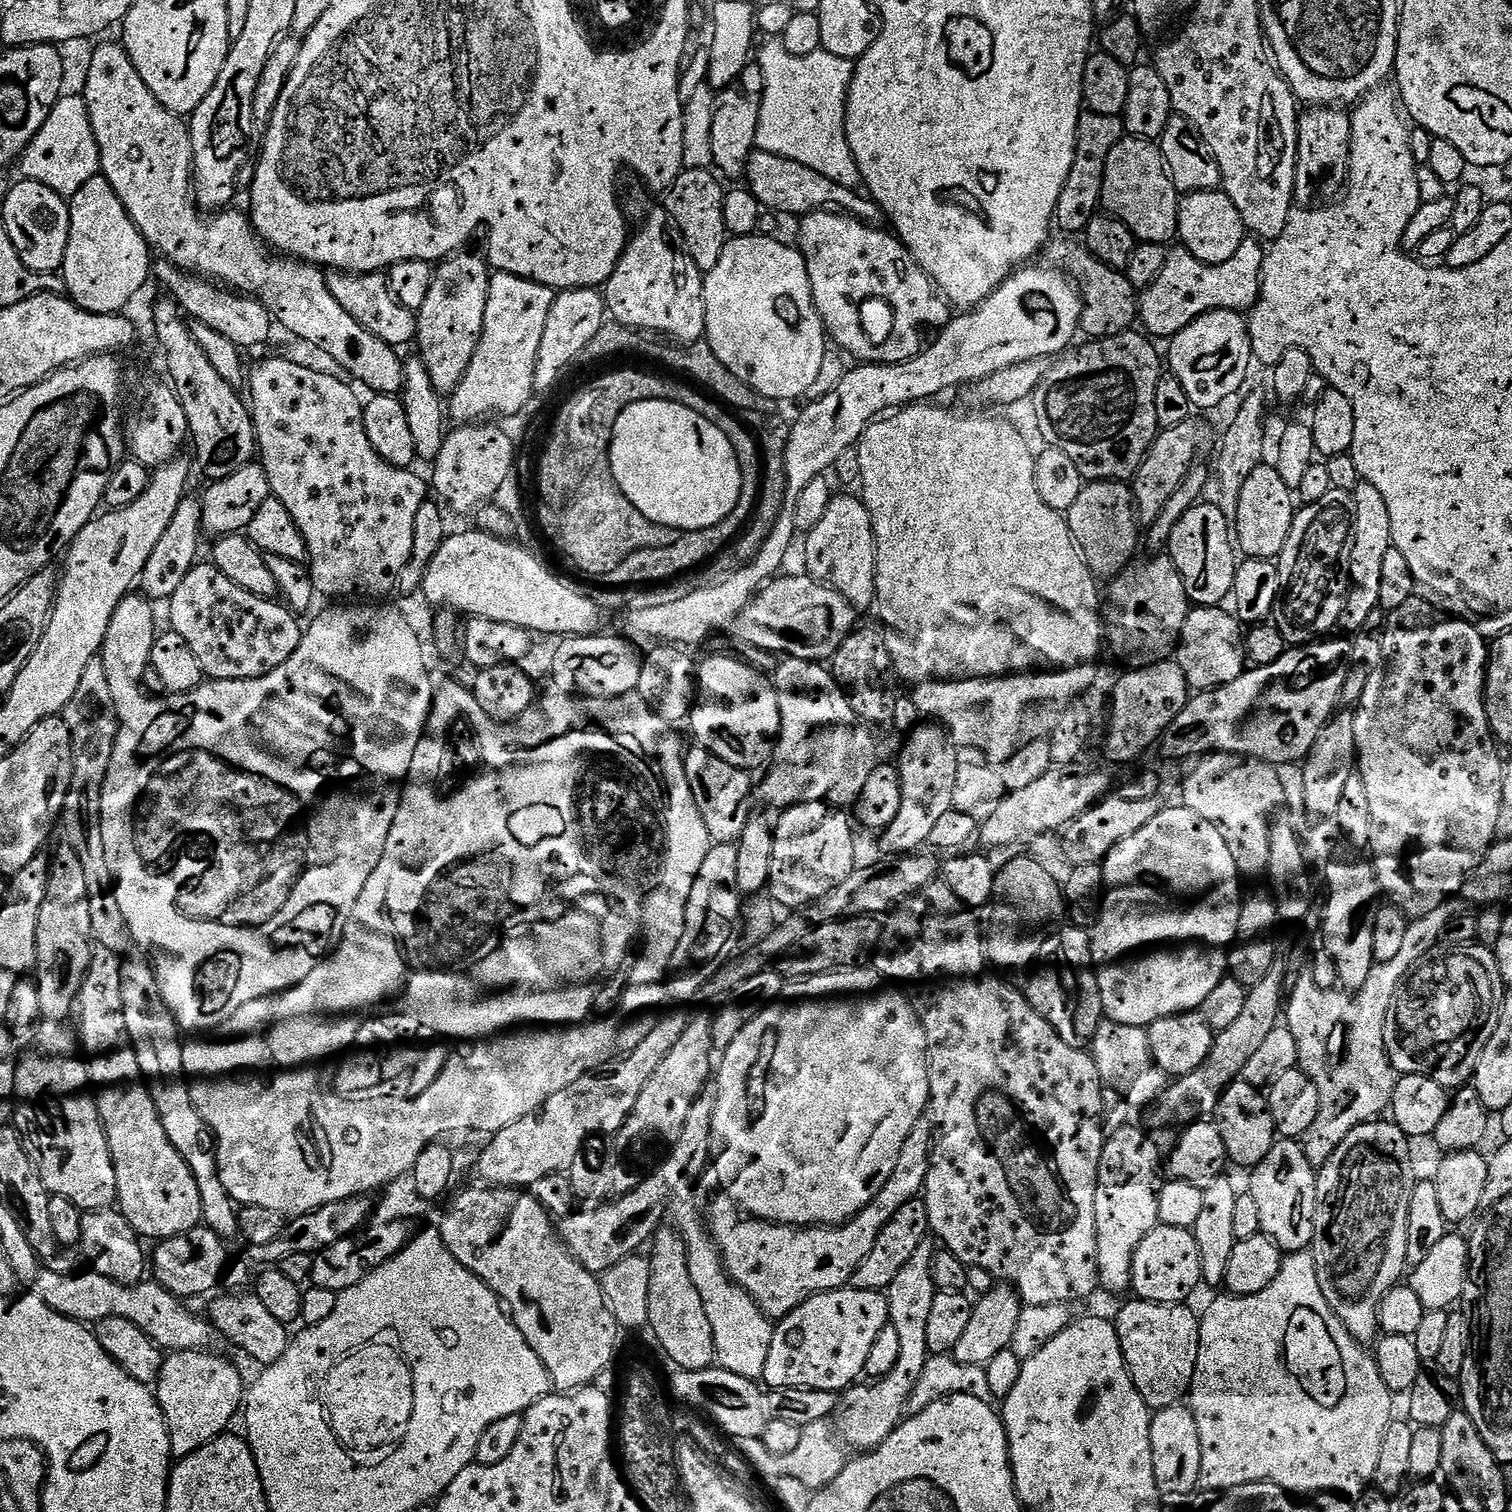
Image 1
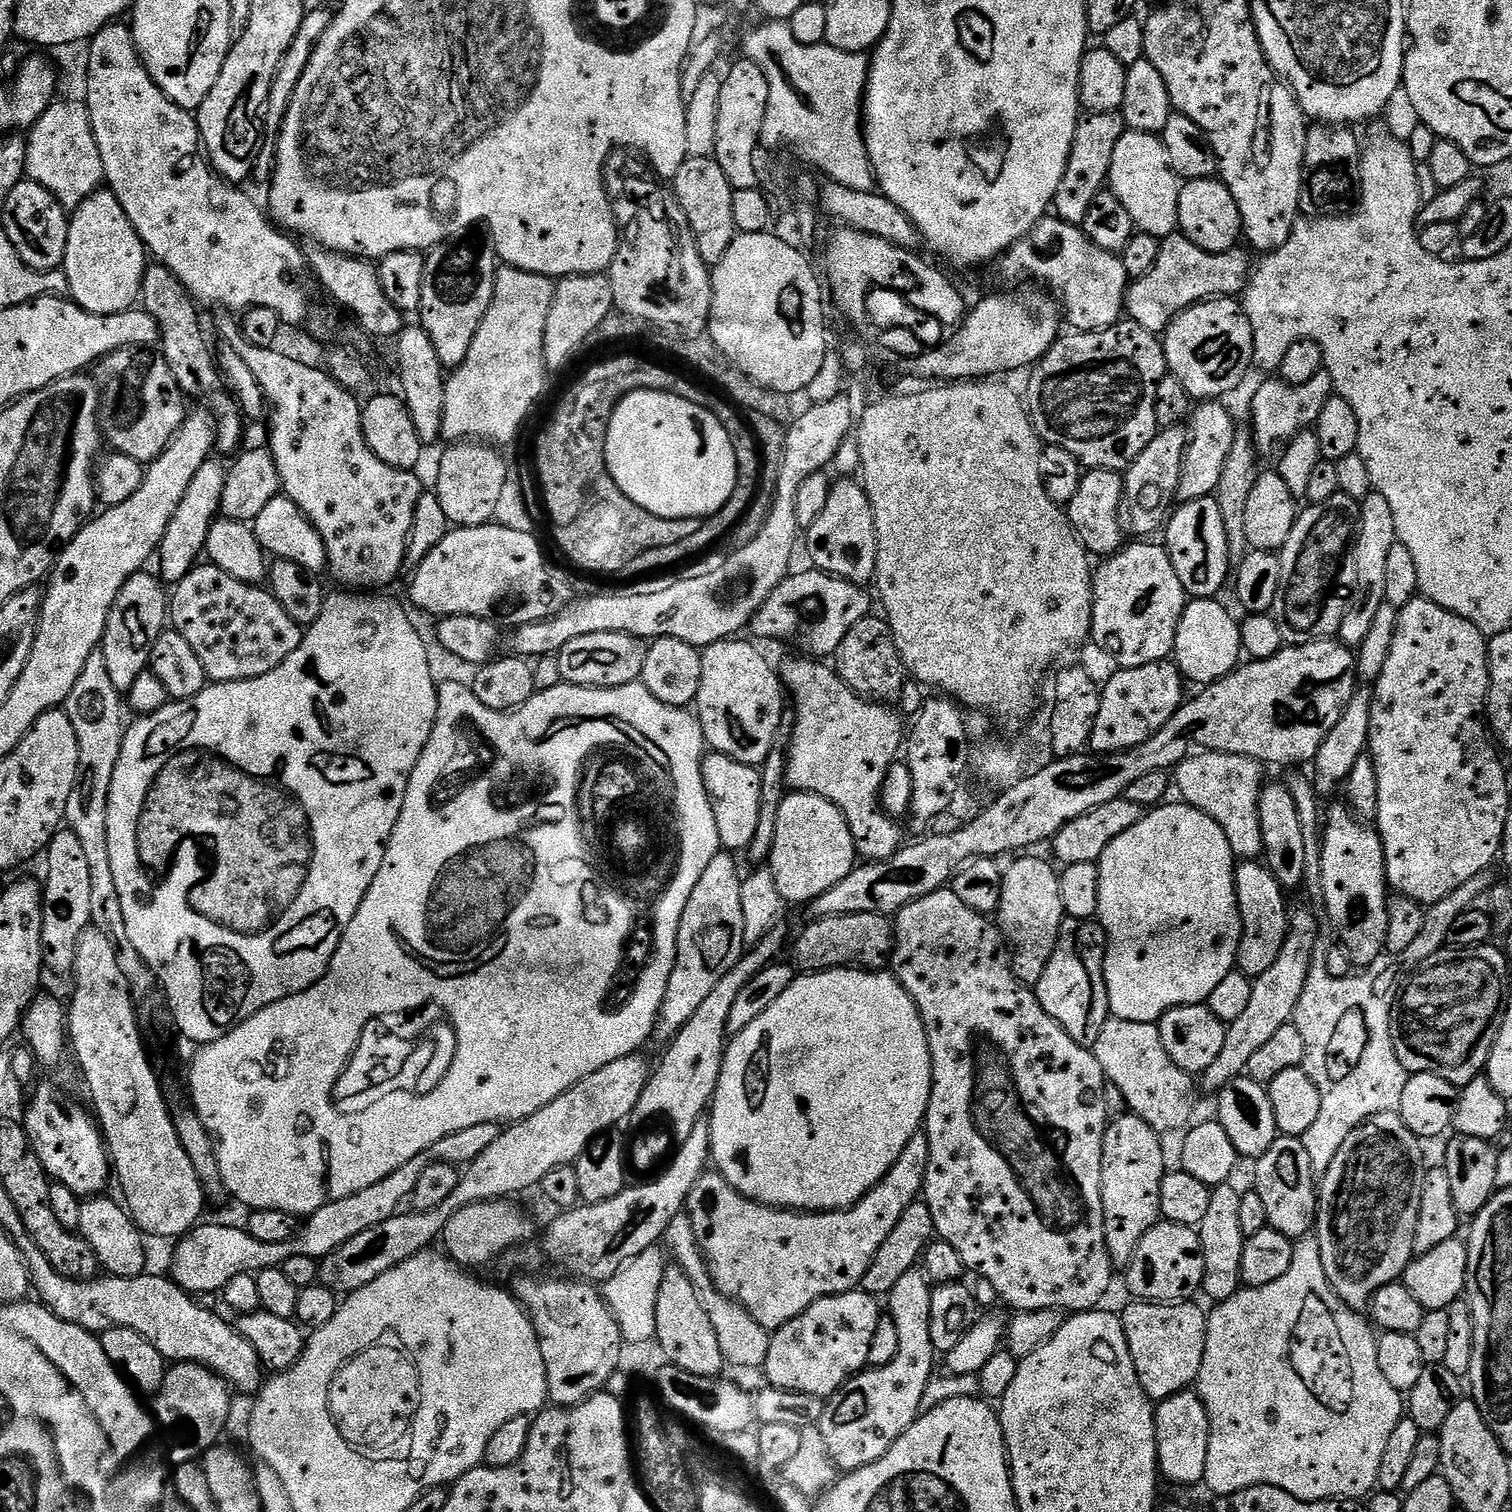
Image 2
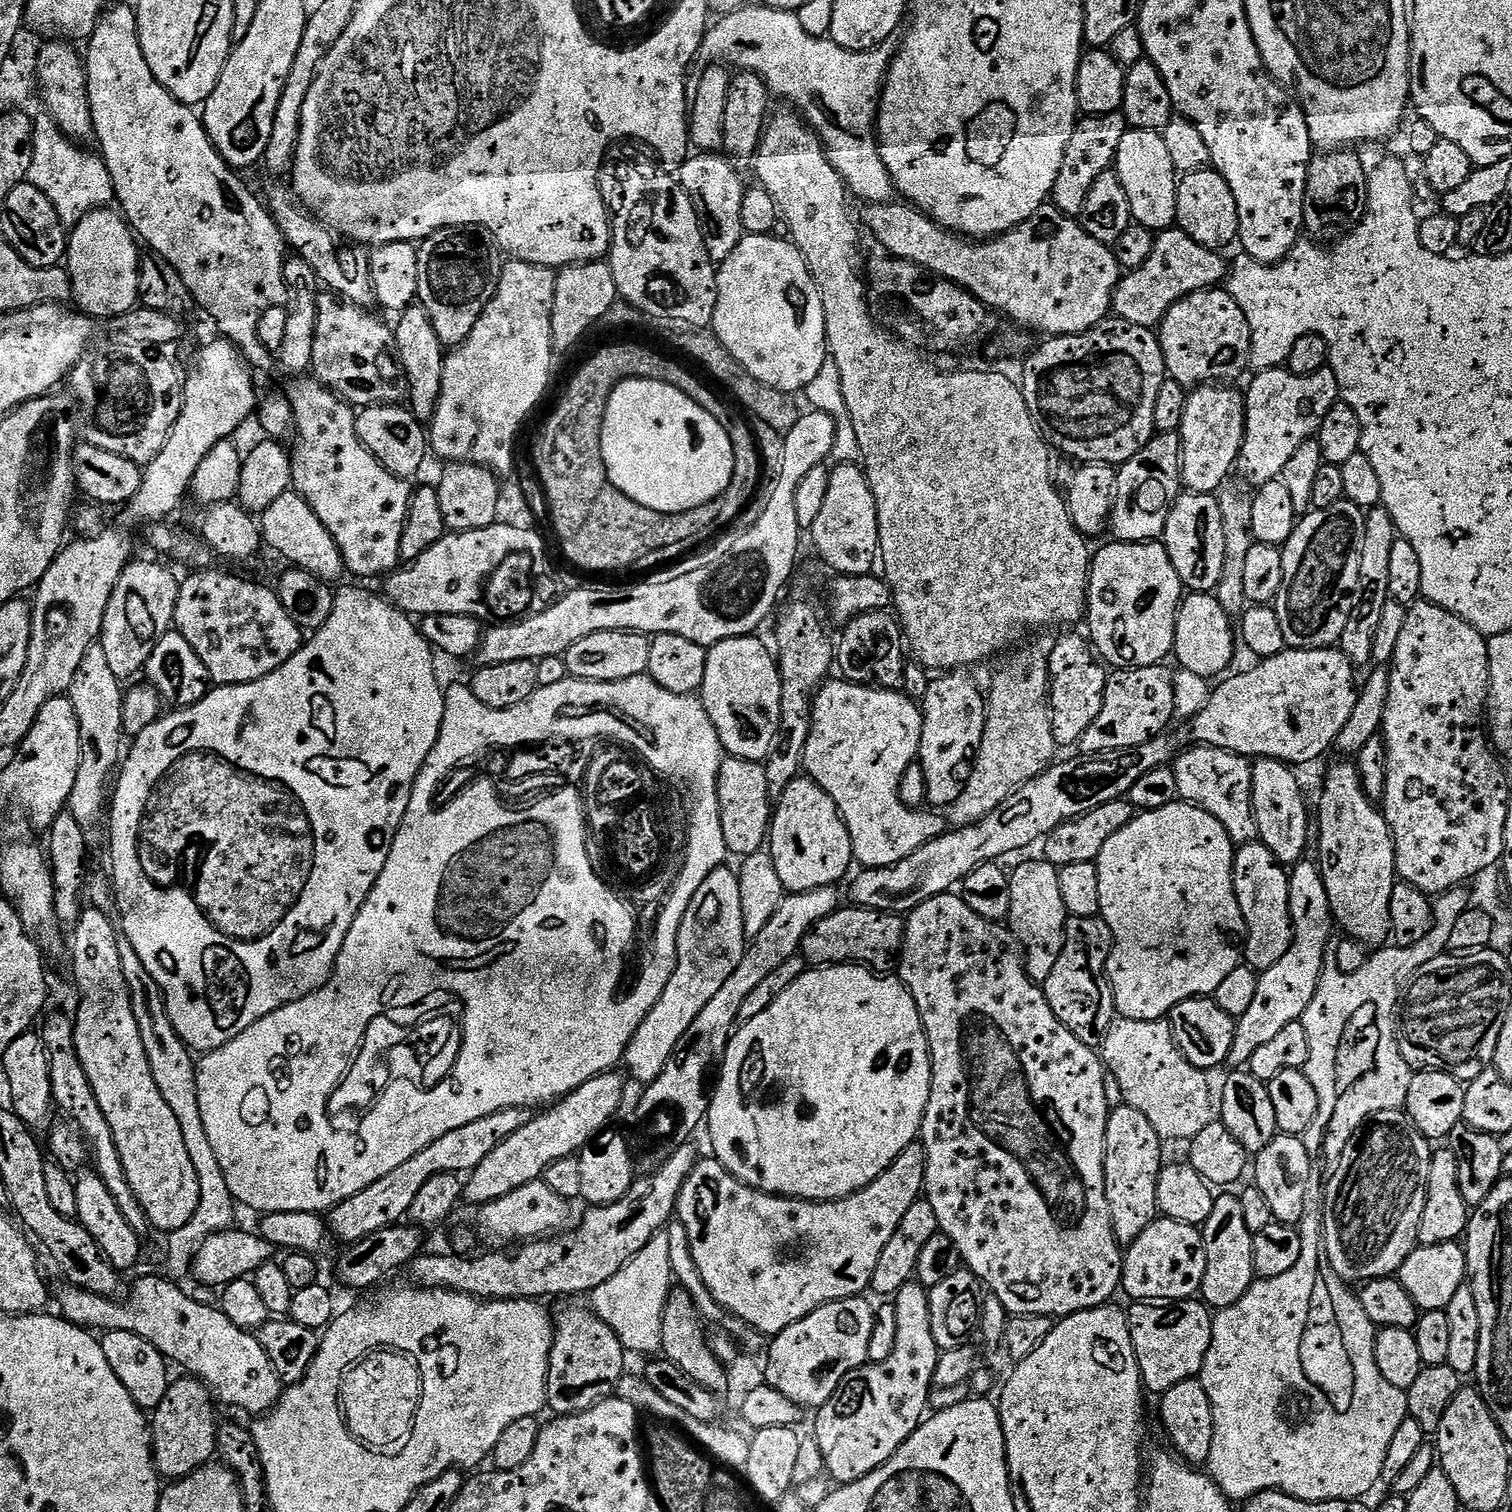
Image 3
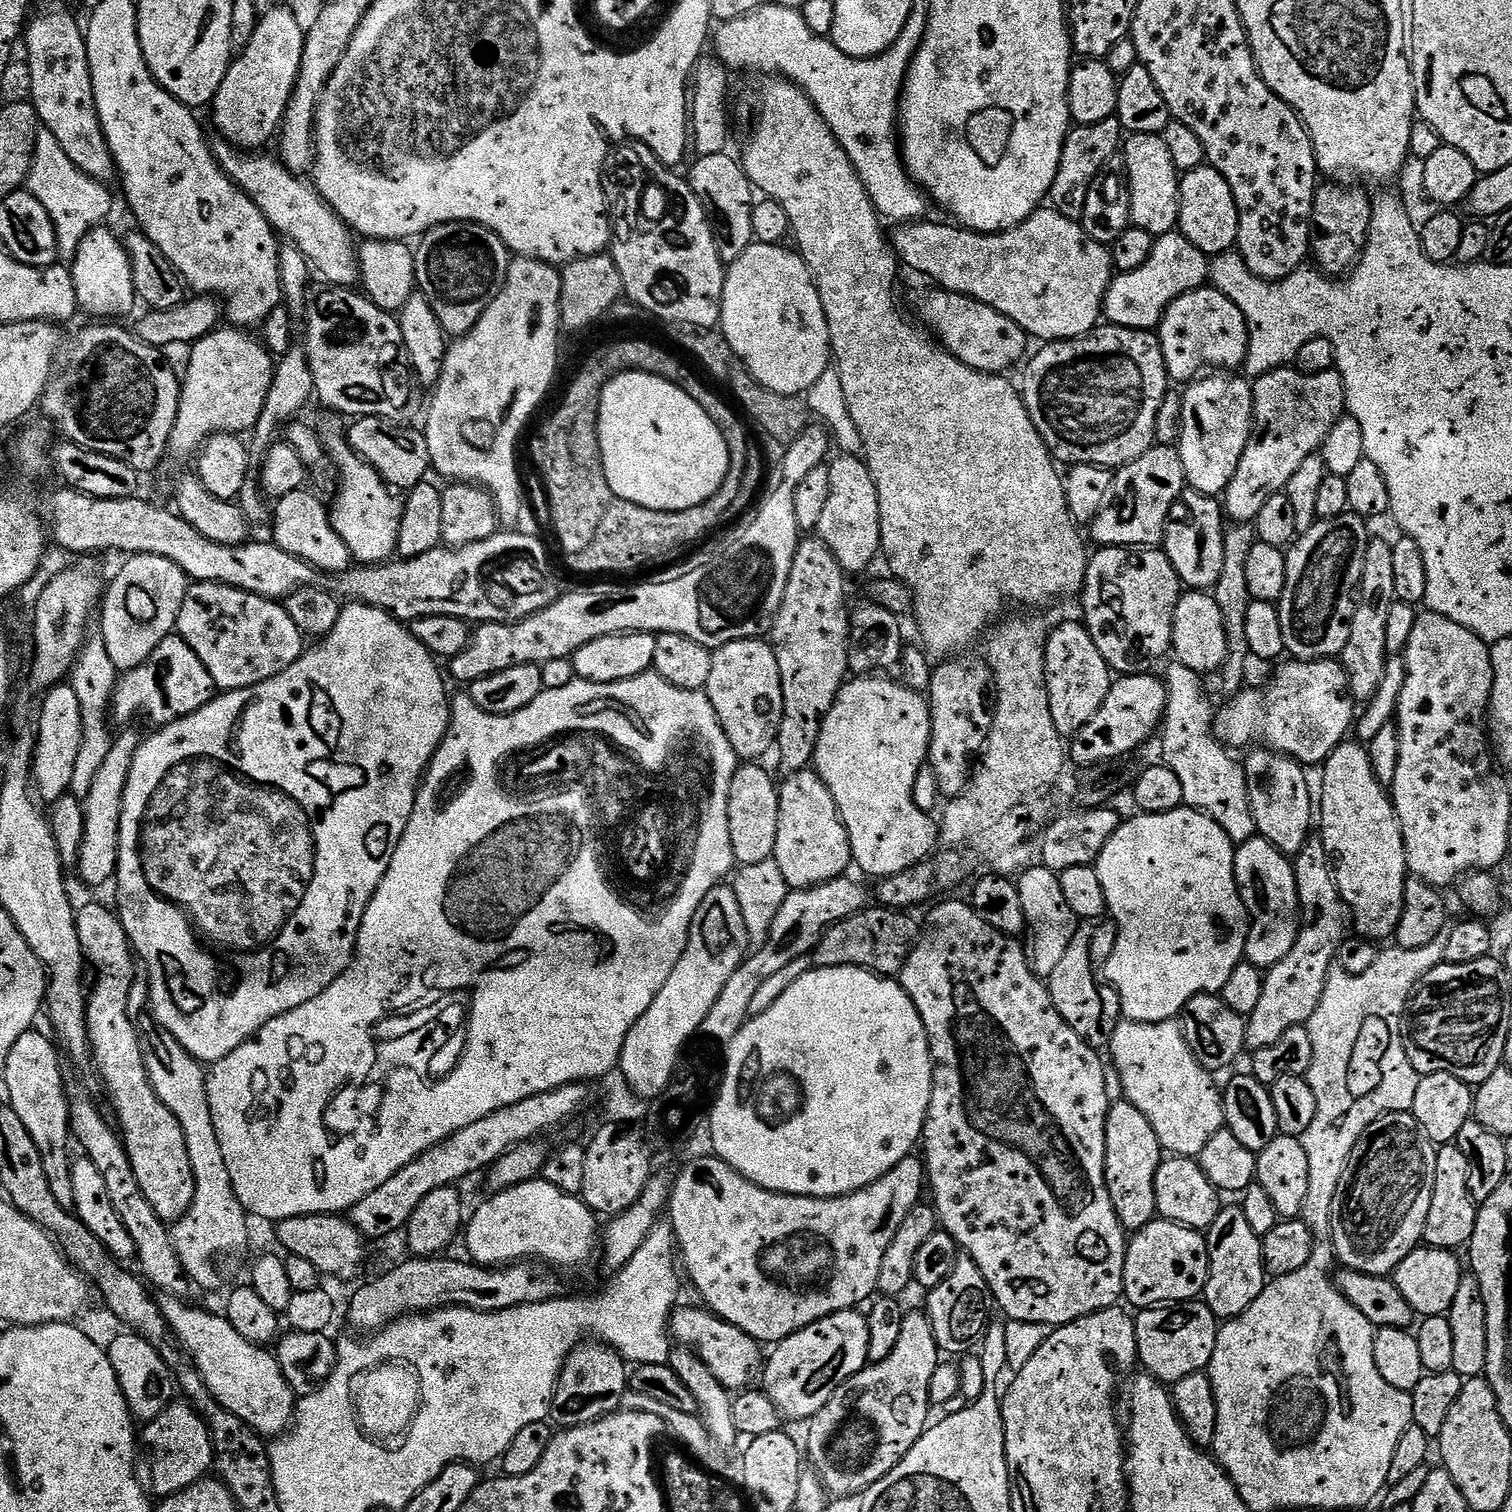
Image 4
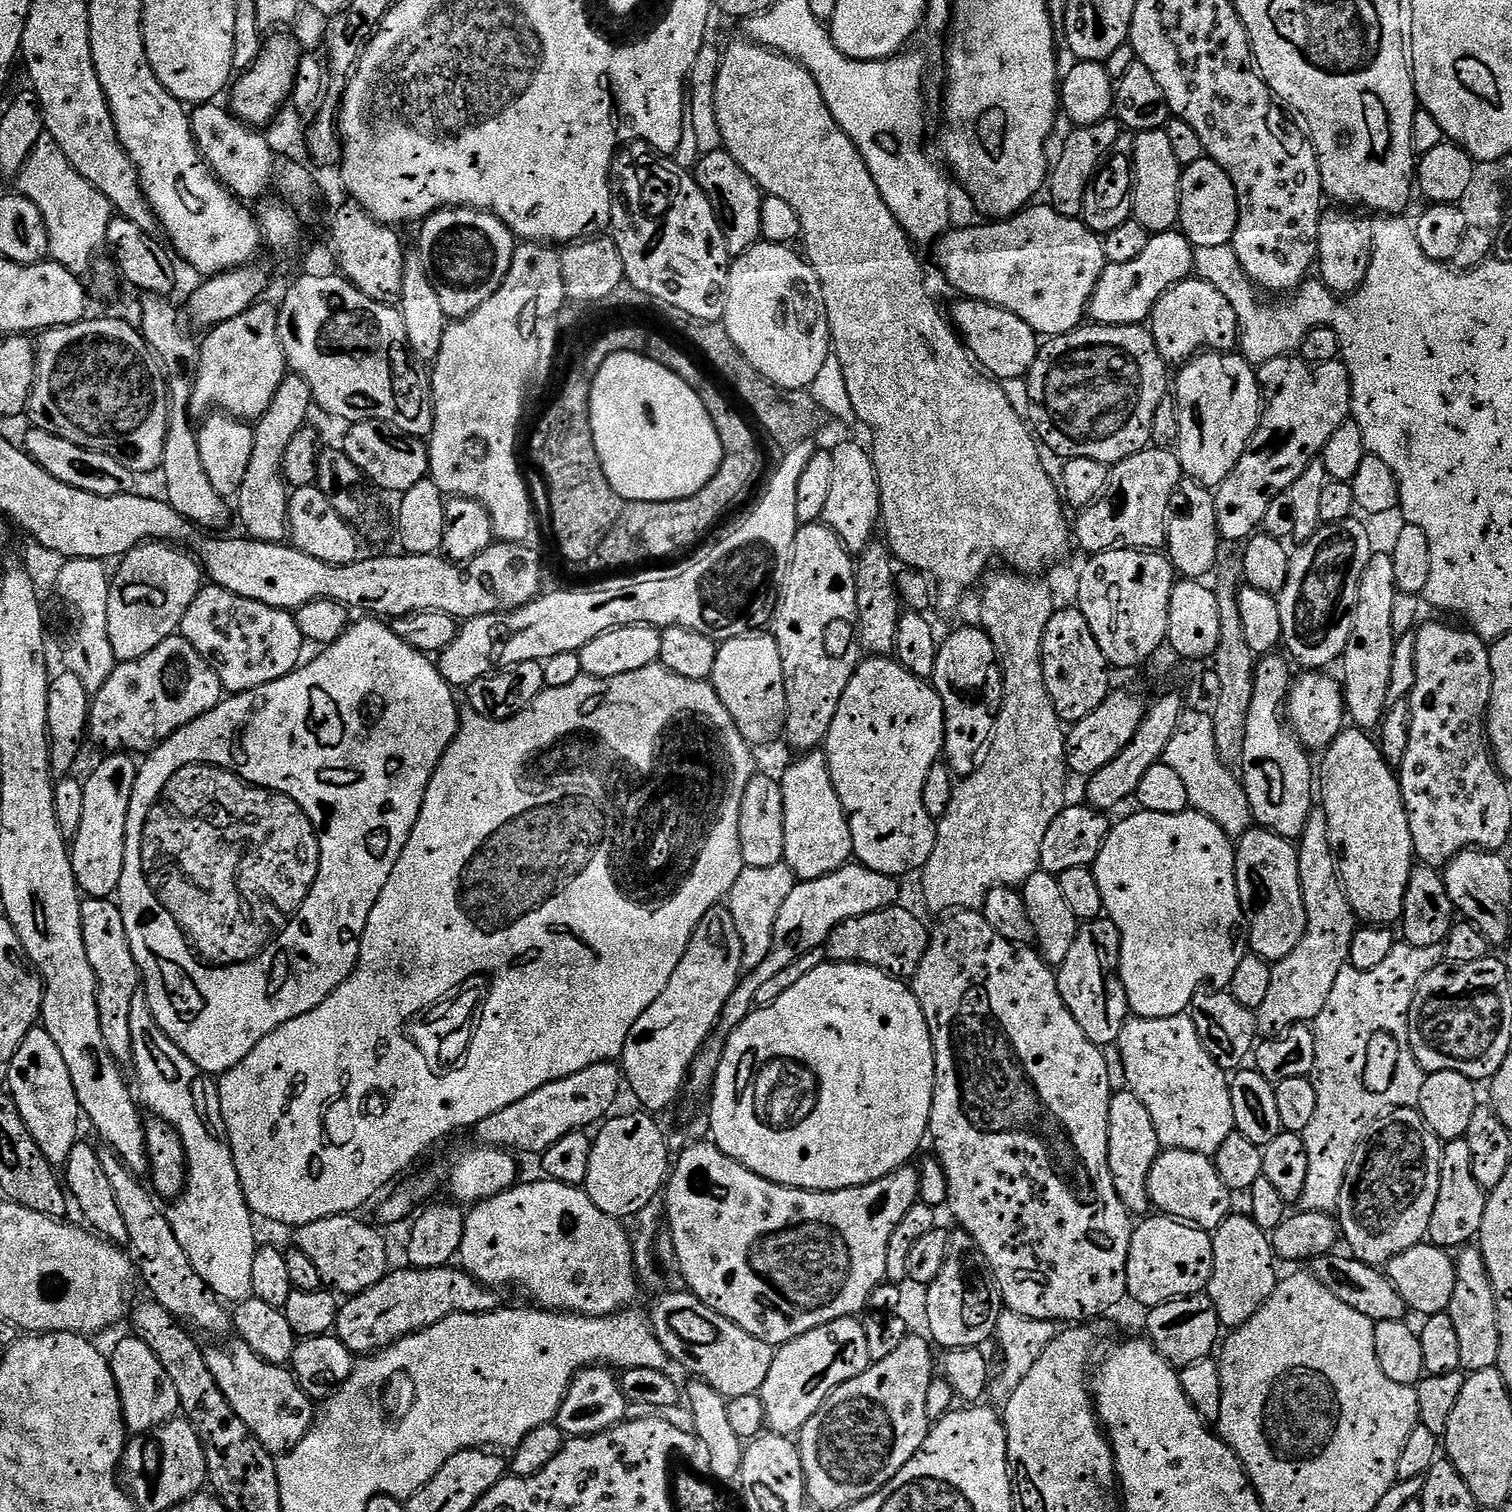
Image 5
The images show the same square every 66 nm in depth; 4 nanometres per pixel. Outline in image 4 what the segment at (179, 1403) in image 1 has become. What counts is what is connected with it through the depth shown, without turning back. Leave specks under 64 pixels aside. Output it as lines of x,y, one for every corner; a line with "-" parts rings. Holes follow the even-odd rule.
169,1404
166,1410
162,1410
162,1414
158,1414
158,1418
147,1421
143,1428
142,1452
143,1455
144,1452
148,1455
146,1484
153,1497
163,1498
178,1494
191,1484
205,1479
213,1471
212,1436
200,1413
191,1404

